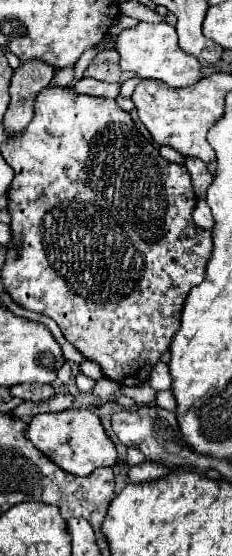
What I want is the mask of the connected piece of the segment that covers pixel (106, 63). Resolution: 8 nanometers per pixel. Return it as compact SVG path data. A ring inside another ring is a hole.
M102 50L94 56L94 60L90 62L90 66L84 70L86 78L94 78L94 80L102 80L102 82L126 82L130 78L134 78L134 72L124 72L118 66L118 54L114 50Z

